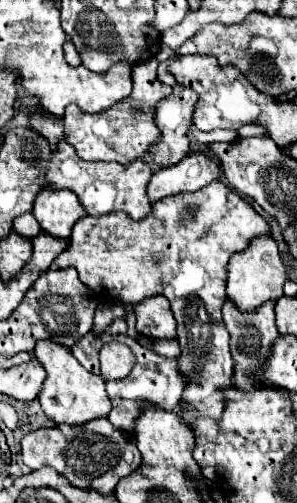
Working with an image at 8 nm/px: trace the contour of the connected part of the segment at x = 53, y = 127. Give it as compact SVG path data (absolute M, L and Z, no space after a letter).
M39 111L29 113L29 129L33 129L35 133L39 133L41 137L45 137L51 145L51 151L55 151L55 147L59 145L59 141L63 141L65 135L65 127L63 127L63 119L59 117L45 117Z

